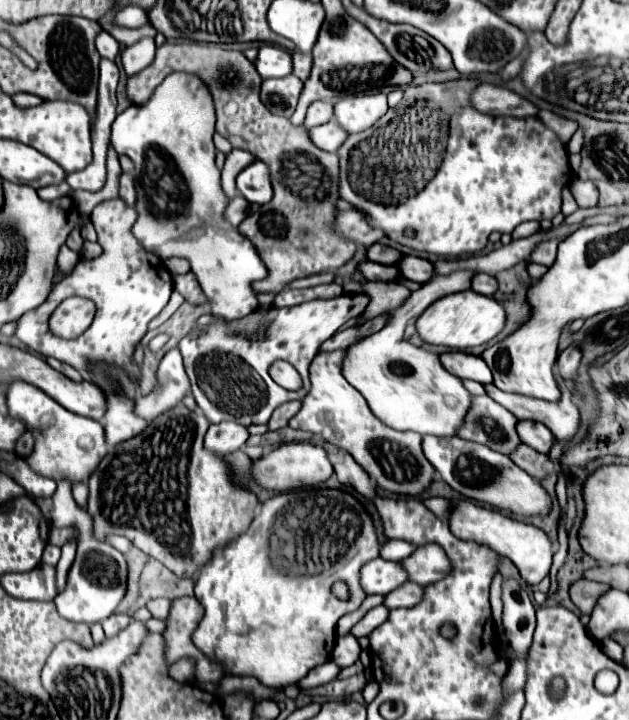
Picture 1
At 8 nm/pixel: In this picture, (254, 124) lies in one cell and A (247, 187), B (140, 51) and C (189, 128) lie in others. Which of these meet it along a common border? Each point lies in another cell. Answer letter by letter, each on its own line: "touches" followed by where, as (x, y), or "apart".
A: touches (269, 177)
B: touches (147, 66)
C: touches (203, 83)

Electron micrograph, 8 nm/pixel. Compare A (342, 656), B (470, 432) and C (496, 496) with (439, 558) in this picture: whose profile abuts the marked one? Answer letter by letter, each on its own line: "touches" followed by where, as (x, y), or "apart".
A: apart
B: apart
C: apart

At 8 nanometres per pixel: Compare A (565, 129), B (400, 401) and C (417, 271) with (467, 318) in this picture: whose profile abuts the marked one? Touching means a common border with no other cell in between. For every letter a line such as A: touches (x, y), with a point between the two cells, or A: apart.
A: apart
B: touches (437, 299)
C: apart

